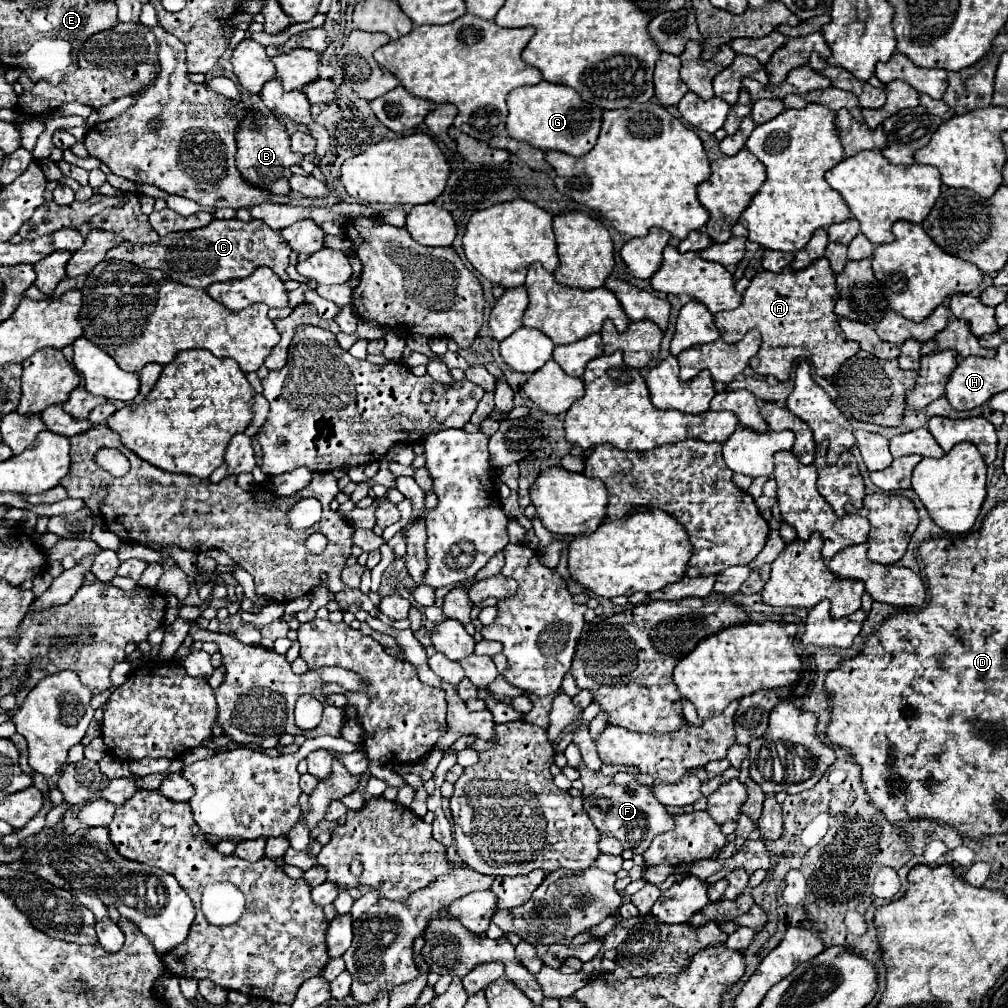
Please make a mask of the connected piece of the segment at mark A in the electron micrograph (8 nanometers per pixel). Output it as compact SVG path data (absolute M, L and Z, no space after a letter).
M827 258L815 260L805 270L785 268L783 272L759 272L743 294L739 308L715 314L715 324L725 342L739 342L745 332L759 330L763 344L757 356L751 358L751 368L761 376L775 376L781 382L789 380L795 360L809 360L817 374L833 376L845 360L859 352L859 344L843 336L839 320L833 312L837 300L835 272Z

